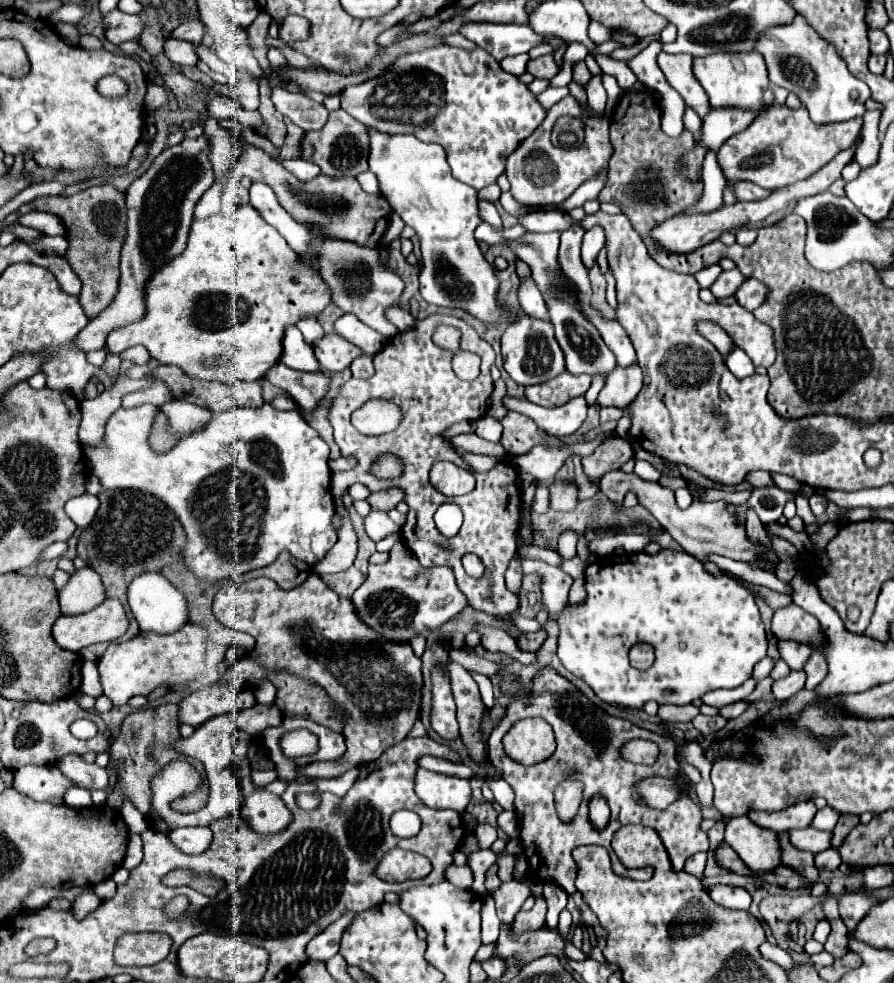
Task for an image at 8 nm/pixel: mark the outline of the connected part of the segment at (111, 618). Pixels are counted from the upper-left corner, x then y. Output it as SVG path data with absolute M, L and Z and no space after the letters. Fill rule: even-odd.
M105 600L97 608L77 616L59 616L53 626L55 642L71 652L95 642L113 642L125 634L129 622L121 602Z

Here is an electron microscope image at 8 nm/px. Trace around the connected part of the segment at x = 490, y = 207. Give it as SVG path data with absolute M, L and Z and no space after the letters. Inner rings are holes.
M481 200L481 202L479 202L479 216L481 216L483 222L491 224L495 230L501 230L501 228L503 228L503 224L501 224L501 216L499 216L495 204Z

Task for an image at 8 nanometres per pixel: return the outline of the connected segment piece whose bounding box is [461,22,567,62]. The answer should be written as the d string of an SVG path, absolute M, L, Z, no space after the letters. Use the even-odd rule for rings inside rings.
M465 24L461 28L461 34L473 40L477 46L487 50L497 62L501 62L507 56L515 56L521 52L529 52L535 44L551 44L553 52L557 52L561 46L567 46L565 40L557 36L543 36L537 34L529 24Z

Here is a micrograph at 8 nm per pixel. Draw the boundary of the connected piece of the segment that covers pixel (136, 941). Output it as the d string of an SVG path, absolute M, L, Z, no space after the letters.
M139 932L125 934L114 948L114 960L121 966L151 966L161 962L171 948L165 933Z

